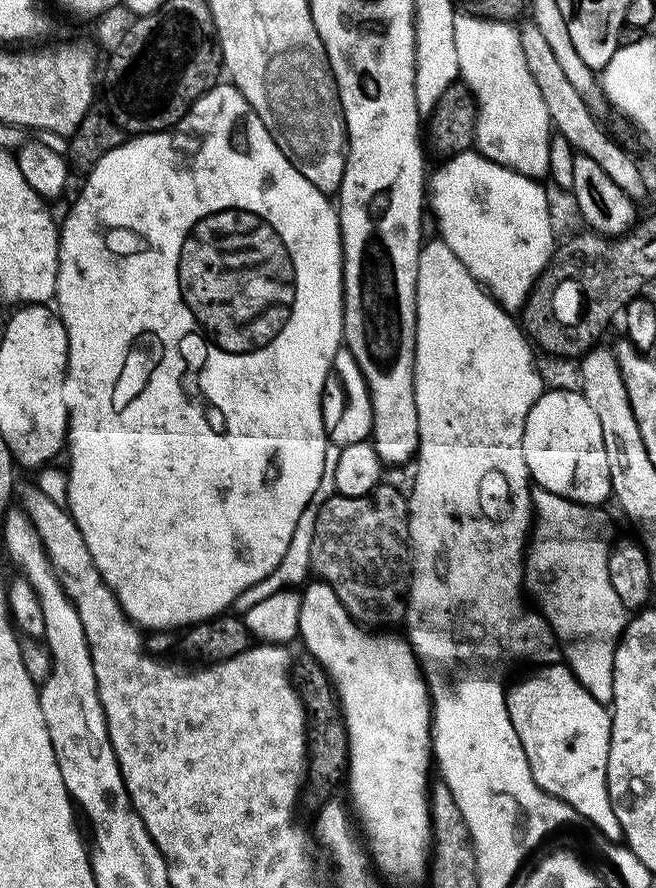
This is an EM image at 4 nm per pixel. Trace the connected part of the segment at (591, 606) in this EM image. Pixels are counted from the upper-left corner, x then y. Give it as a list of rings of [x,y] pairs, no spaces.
[[[539,486],[532,488],[532,511],[534,513],[534,523],[530,533],[530,539],[526,545],[526,555],[524,557],[524,583],[523,591],[537,604],[539,615],[548,621],[548,625],[552,627],[556,634],[556,639],[562,649],[563,659],[566,661],[567,667],[572,669],[573,674],[578,678],[578,682],[582,682],[582,686],[595,698],[598,703],[608,706],[611,705],[614,698],[614,654],[616,653],[616,643],[620,641],[620,635],[624,632],[626,623],[625,608],[618,600],[613,586],[610,584],[609,571],[607,570],[607,560],[610,549],[610,539],[608,540],[608,516],[599,507],[591,504],[580,504],[577,500],[568,500],[564,496],[551,493]]]

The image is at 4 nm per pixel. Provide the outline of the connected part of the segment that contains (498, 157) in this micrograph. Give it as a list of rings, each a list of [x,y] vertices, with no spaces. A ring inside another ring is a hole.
[[[457,14],[454,18],[454,50],[458,62],[458,76],[476,99],[475,151],[486,159],[512,168],[522,175],[543,178],[548,172],[548,163],[552,160],[554,129],[548,118],[546,102],[542,102],[538,82],[534,82],[526,66],[526,54],[522,54],[519,31],[512,27],[511,23],[503,20],[483,20],[480,16]]]

